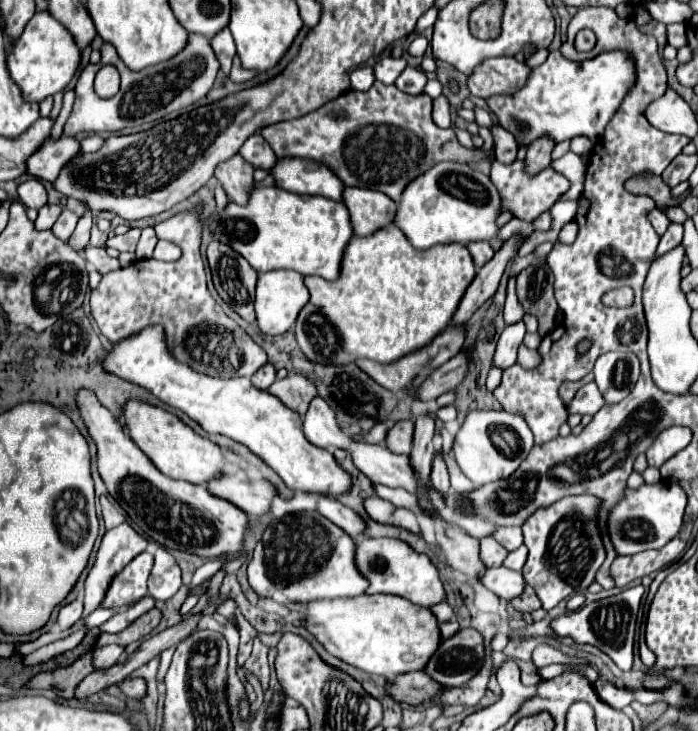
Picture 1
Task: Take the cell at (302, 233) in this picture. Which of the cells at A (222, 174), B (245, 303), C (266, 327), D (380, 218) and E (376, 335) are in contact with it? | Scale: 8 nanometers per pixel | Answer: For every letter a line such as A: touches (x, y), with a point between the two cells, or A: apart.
A: touches (247, 197)
B: touches (237, 252)
C: touches (283, 268)
D: touches (348, 217)
E: touches (339, 264)

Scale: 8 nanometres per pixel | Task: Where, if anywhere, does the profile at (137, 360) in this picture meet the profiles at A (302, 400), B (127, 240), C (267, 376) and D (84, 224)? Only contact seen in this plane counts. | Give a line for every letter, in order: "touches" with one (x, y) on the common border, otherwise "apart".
A: touches (284, 404)
B: apart
C: touches (256, 386)
D: apart

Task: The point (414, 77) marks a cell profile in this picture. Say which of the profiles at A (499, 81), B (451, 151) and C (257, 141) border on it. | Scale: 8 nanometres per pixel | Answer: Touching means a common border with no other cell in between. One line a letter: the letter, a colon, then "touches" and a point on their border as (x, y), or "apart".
A: apart
B: touches (405, 91)
C: apart

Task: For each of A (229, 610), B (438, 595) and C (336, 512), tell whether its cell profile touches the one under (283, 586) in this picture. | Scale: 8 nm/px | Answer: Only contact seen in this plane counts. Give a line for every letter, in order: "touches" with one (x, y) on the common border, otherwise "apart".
A: apart
B: touches (359, 571)
C: touches (334, 524)

